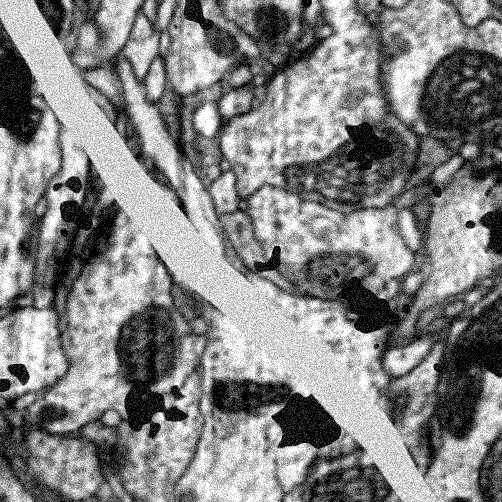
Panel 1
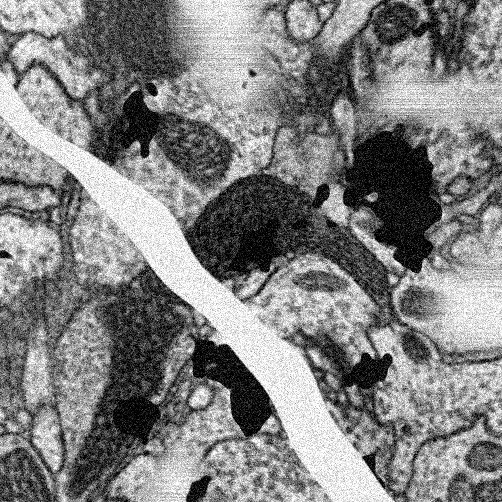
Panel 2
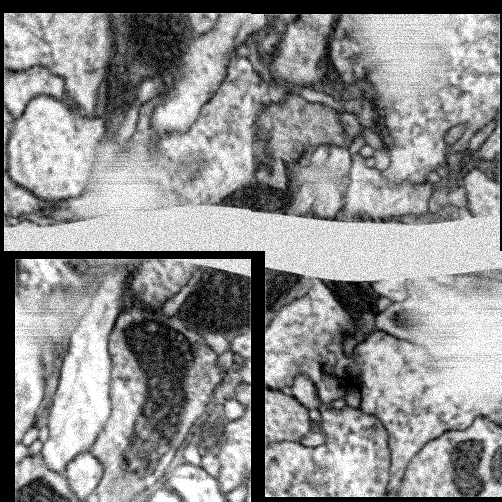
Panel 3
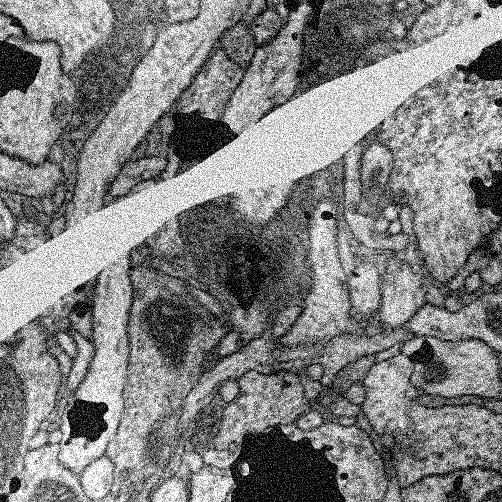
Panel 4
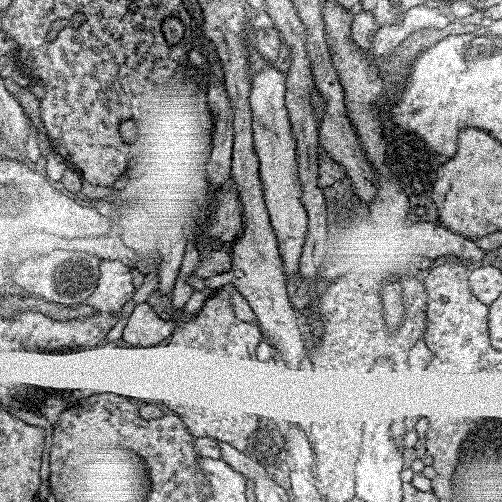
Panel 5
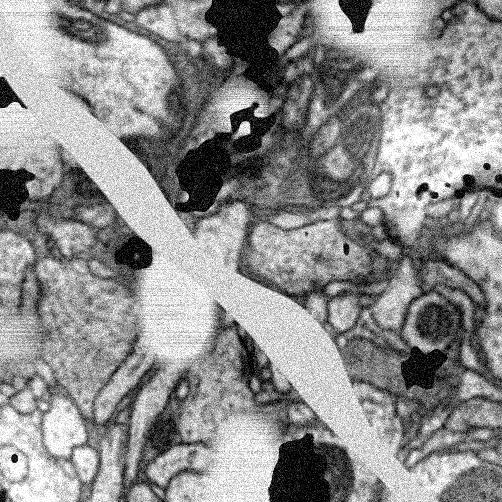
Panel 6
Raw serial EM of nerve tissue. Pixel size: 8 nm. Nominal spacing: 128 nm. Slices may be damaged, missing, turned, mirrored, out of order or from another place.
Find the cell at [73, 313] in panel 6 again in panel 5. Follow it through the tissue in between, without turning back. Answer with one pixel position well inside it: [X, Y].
[355, 336]

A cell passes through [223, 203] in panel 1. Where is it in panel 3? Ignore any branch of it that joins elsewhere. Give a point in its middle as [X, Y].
[245, 345]

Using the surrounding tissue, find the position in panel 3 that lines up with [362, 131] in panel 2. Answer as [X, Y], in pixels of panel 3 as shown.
[349, 102]

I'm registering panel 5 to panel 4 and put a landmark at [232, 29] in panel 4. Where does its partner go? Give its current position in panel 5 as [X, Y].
[312, 34]

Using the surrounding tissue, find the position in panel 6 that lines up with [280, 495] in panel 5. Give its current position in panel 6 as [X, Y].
[138, 468]

